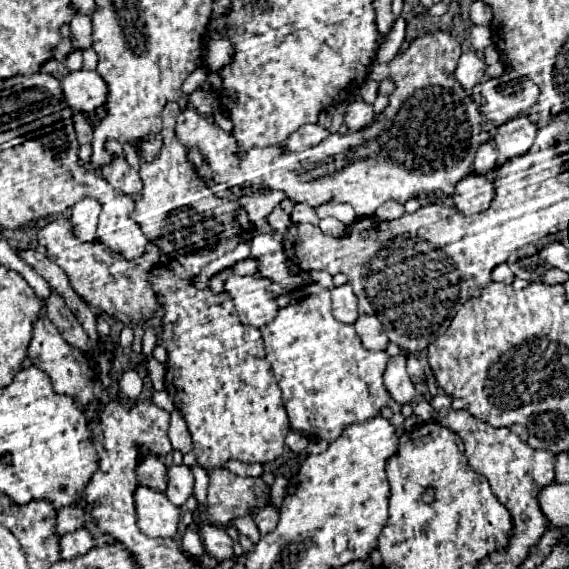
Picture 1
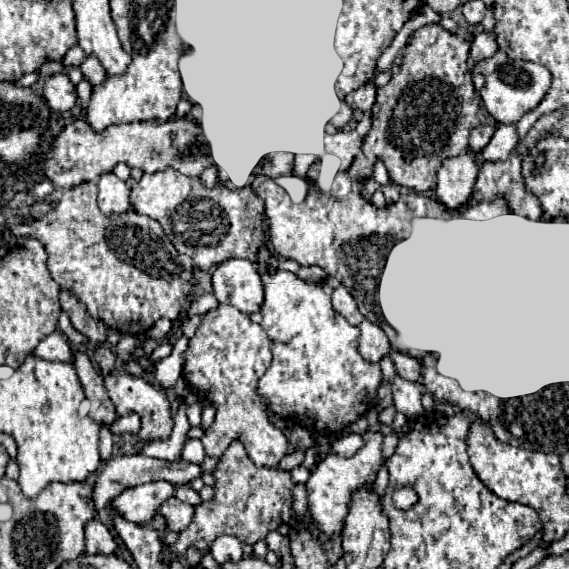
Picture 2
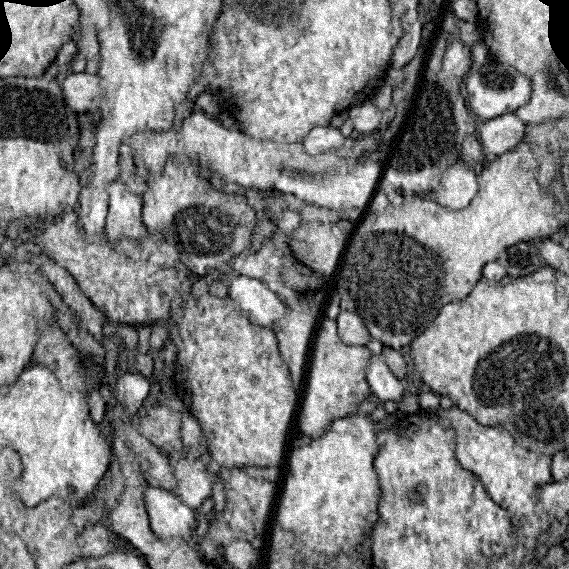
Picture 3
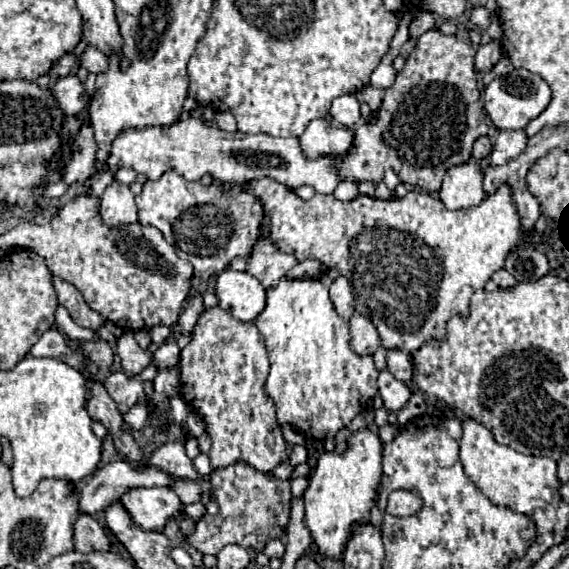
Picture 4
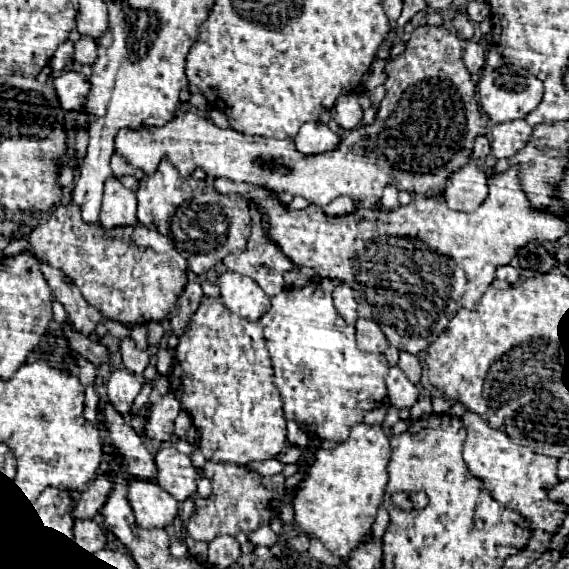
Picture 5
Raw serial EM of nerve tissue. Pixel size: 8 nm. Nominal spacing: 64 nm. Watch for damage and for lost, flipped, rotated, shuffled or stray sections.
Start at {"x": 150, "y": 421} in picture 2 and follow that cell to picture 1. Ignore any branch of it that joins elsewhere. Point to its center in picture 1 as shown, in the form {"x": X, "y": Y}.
{"x": 130, "y": 384}

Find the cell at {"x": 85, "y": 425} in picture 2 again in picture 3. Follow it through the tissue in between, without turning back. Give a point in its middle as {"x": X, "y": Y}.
{"x": 63, "y": 451}

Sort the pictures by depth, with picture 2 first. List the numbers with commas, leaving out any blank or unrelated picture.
2, 4, 5, 3, 1

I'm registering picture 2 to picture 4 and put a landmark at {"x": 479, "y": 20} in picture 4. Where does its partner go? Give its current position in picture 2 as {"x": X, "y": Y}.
{"x": 472, "y": 13}

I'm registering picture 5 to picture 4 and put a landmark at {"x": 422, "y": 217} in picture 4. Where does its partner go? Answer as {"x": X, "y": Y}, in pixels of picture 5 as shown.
{"x": 421, "y": 221}

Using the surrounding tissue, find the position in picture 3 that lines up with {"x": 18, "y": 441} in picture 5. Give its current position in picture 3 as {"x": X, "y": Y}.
{"x": 24, "y": 443}

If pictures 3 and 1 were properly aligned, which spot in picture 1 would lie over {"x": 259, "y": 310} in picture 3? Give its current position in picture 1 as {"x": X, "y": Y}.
{"x": 249, "y": 307}

